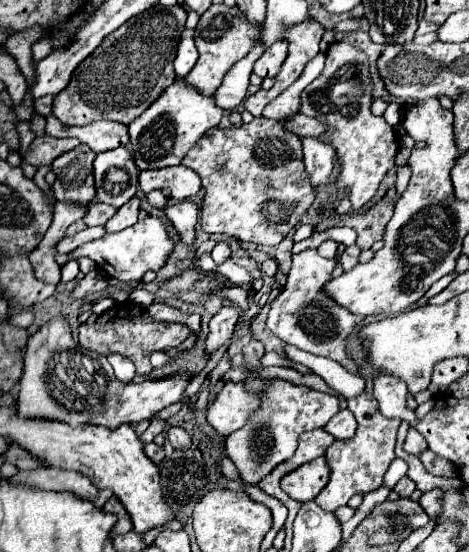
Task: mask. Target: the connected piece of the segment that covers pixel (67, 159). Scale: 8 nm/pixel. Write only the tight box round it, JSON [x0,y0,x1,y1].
[52,144,94,204]

